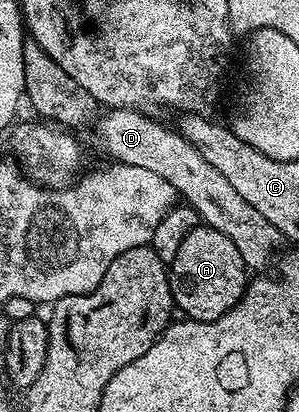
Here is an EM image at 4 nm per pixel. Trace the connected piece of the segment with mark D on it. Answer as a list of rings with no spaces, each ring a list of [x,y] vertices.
[[[113,108],[103,112],[95,122],[95,145],[113,162],[136,165],[149,169],[167,180],[175,192],[197,212],[207,227],[223,233],[240,251],[240,257],[249,270],[260,271],[270,259],[277,243],[281,242],[278,230],[261,216],[240,193],[233,188],[218,169],[208,164],[182,135],[146,117],[135,108]]]

